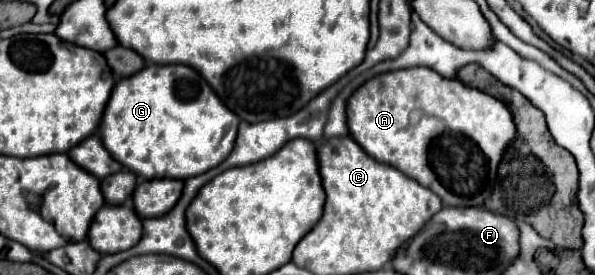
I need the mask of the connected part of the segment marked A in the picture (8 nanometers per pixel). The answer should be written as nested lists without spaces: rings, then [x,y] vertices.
[[[427,67],[399,69],[377,75],[377,79],[369,79],[347,101],[347,123],[351,137],[373,159],[403,171],[407,177],[435,191],[435,195],[443,199],[443,205],[453,207],[487,207],[503,153],[517,135],[511,113],[503,103],[499,103],[499,99],[479,89],[471,89],[459,79],[439,77]]]

